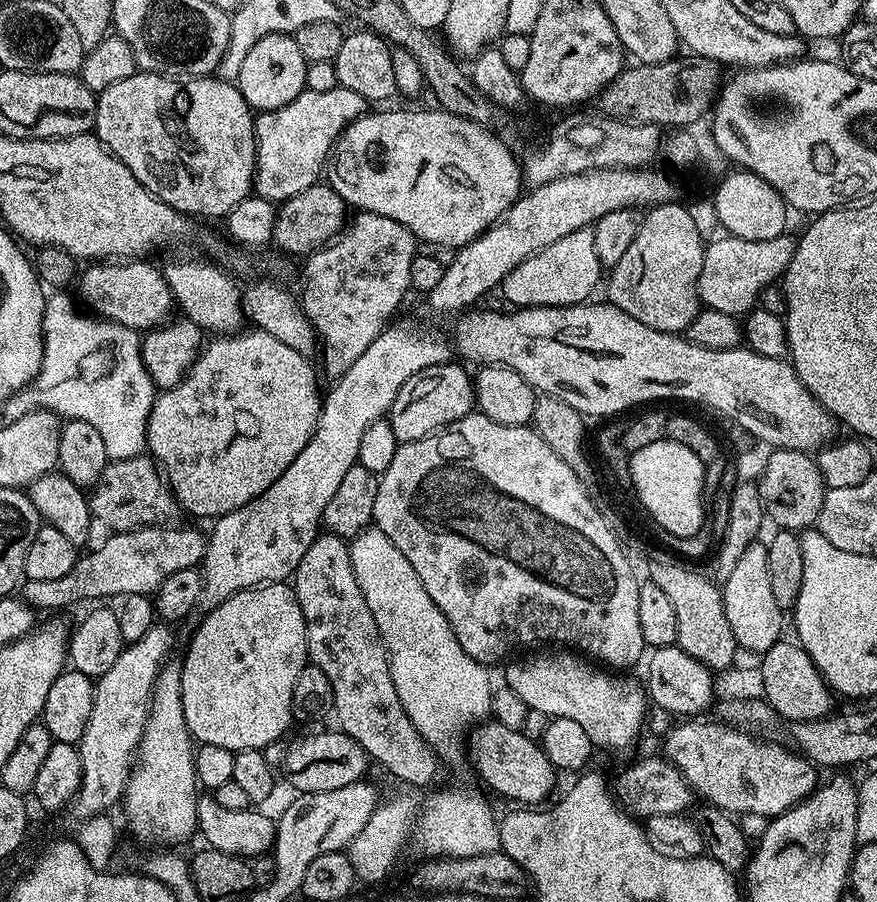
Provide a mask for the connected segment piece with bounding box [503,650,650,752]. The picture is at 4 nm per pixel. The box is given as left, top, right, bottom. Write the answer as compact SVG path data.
M552 651L556 652L549 656L513 659L513 664L504 672L503 683L514 690L514 694L518 694L529 709L542 710L542 714L549 718L557 716L579 722L582 730L590 734L590 742L597 749L609 748L612 752L620 752L630 747L639 738L640 732L642 736L650 704L640 684L638 686L624 677L627 675L613 674L571 651Z

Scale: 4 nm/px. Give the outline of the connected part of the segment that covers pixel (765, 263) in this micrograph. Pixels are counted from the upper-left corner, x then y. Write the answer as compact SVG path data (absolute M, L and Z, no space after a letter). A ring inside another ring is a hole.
M726 234L722 239L711 241L705 247L697 280L701 303L720 313L747 315L759 303L765 289L775 285L788 268L795 248L795 239L790 236L753 242Z

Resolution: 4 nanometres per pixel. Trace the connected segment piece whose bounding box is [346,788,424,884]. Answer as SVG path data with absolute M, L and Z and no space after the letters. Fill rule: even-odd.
M421 789L404 790L400 798L385 799L377 804L375 813L360 834L348 844L346 855L361 883L374 884L382 881L393 868L406 840L411 839L418 822L418 811L423 809L424 794Z

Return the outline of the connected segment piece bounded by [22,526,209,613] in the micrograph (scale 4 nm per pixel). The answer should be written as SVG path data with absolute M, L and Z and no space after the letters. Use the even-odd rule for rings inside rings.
M176 527L136 528L132 532L109 535L105 544L98 545L85 556L83 553L76 564L70 566L70 571L62 574L62 578L25 579L22 599L33 610L43 613L51 608L68 608L79 600L104 602L107 596L119 598L130 594L155 594L166 578L178 574L178 570L197 567L206 554L209 537L204 532L202 534L196 528Z

